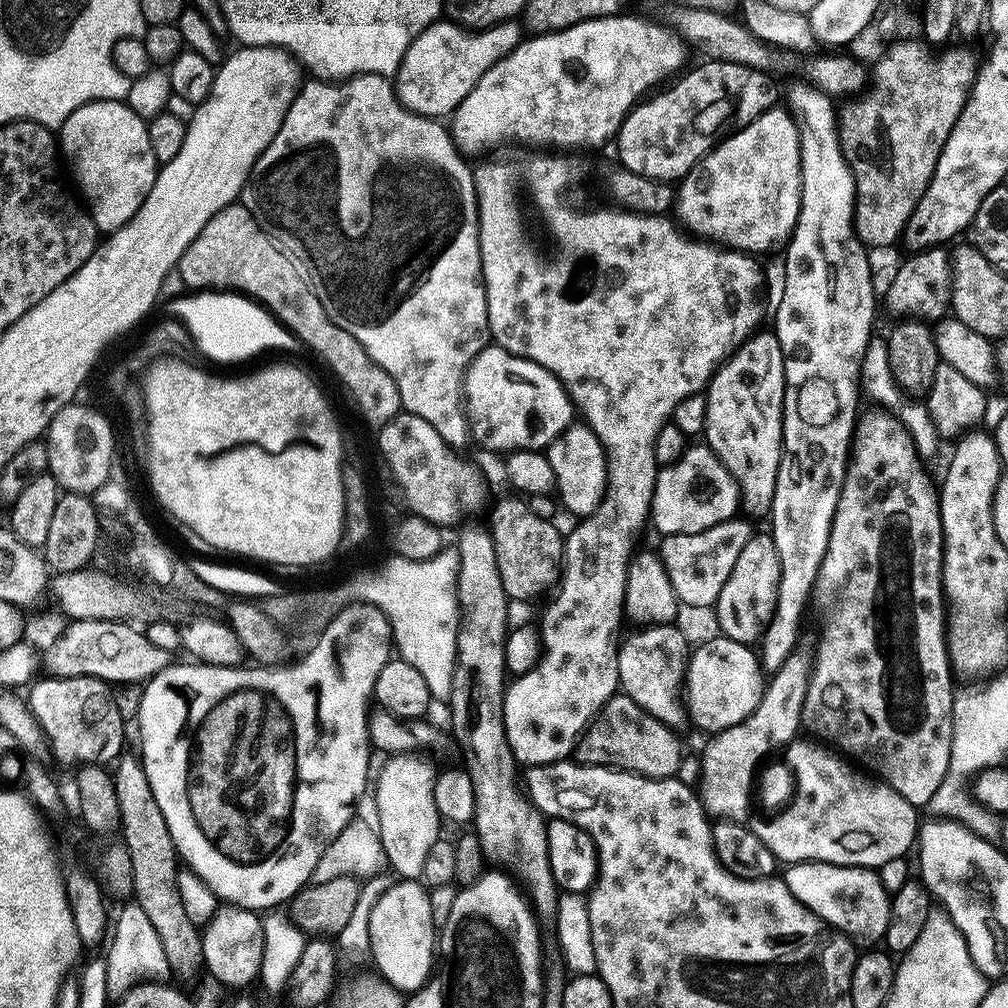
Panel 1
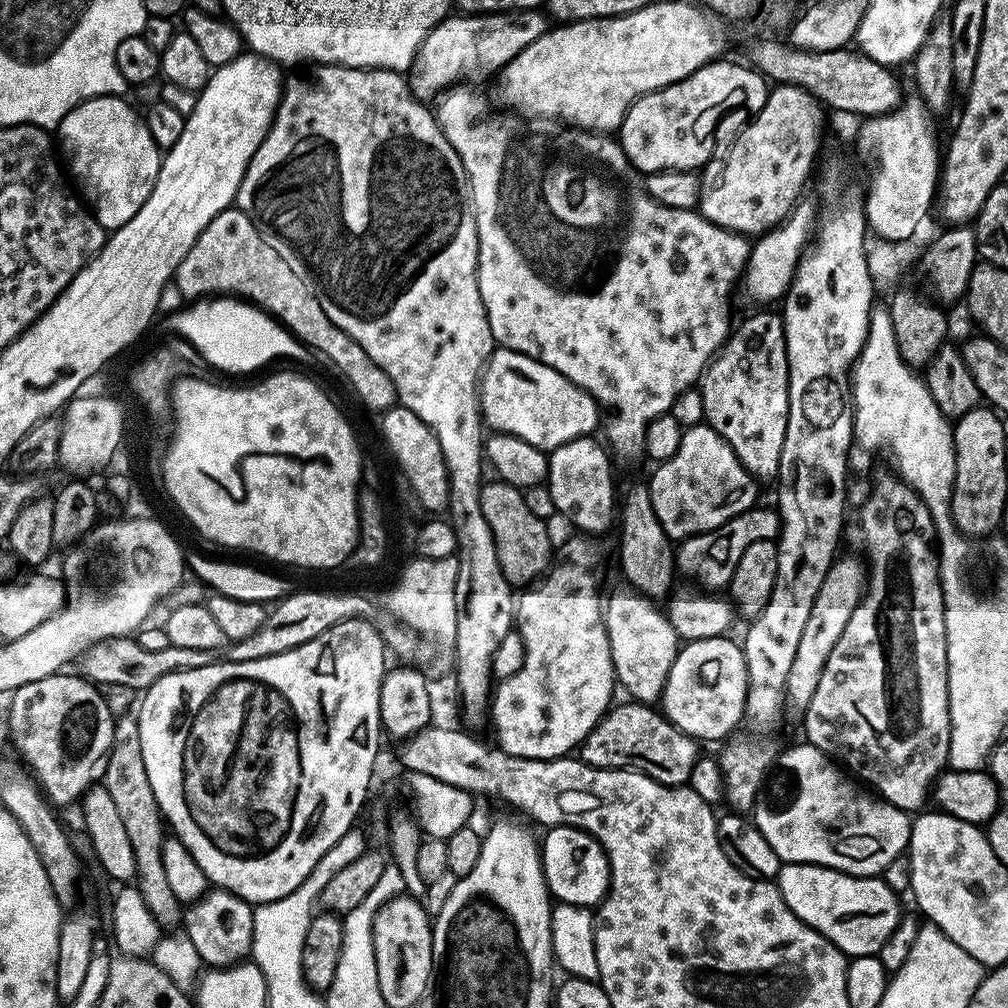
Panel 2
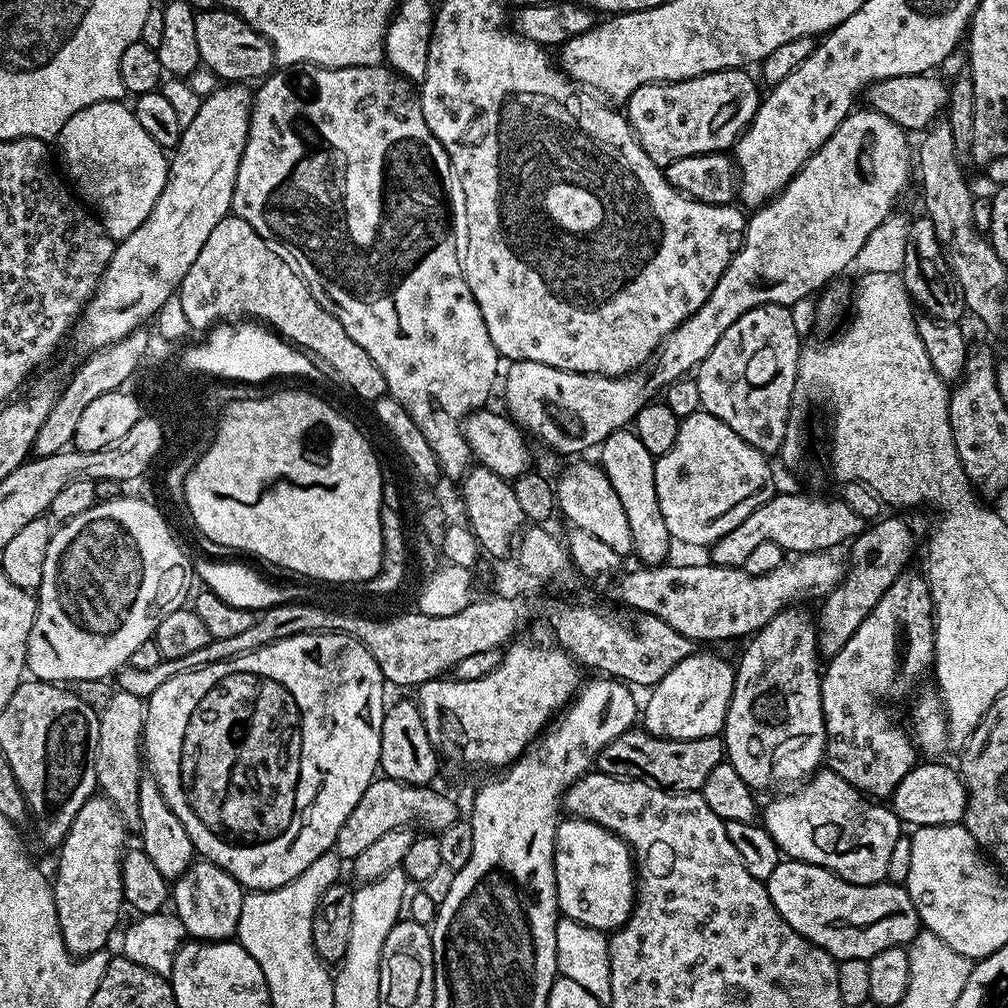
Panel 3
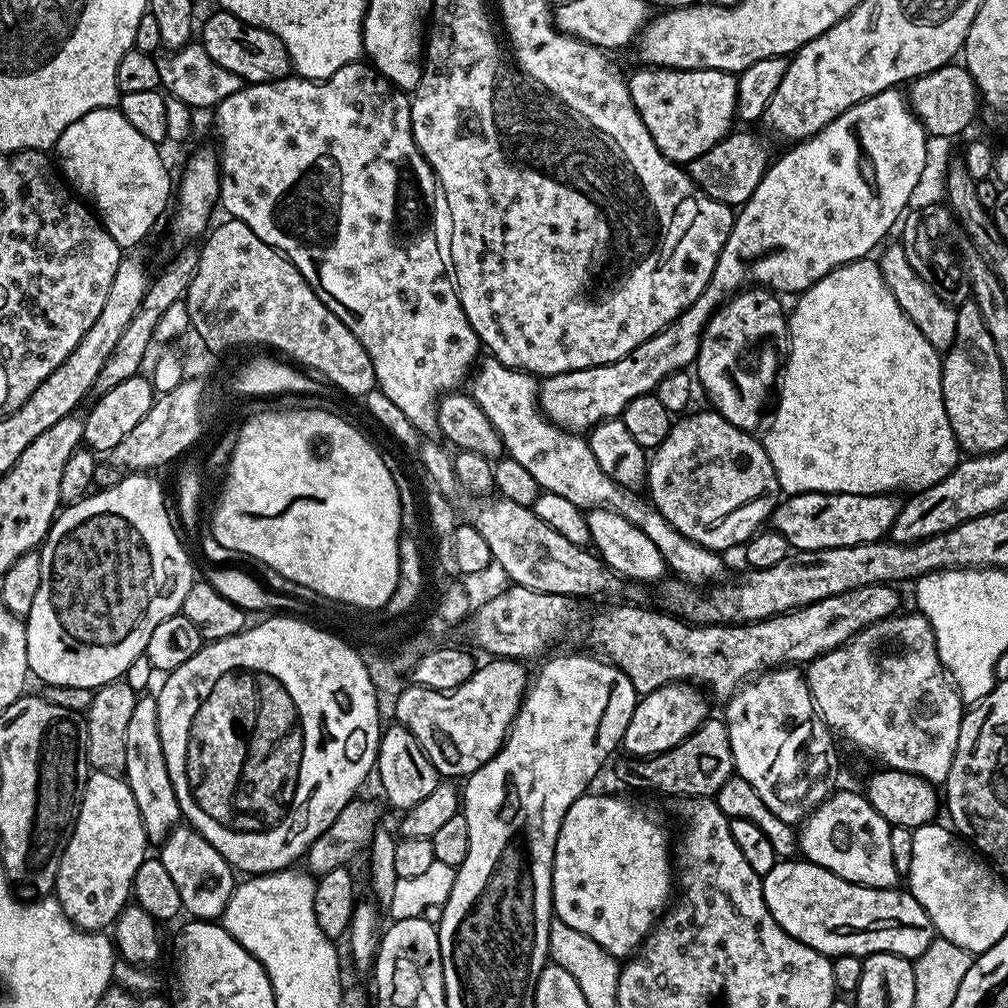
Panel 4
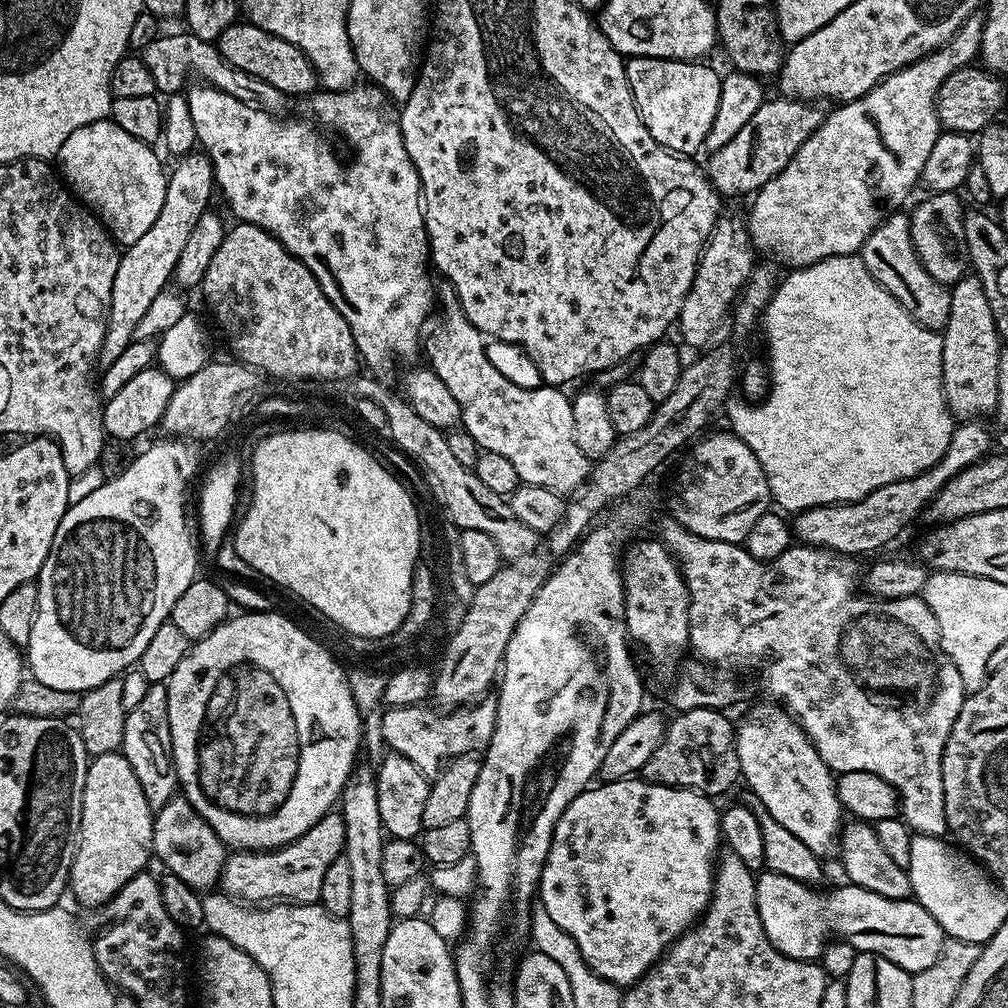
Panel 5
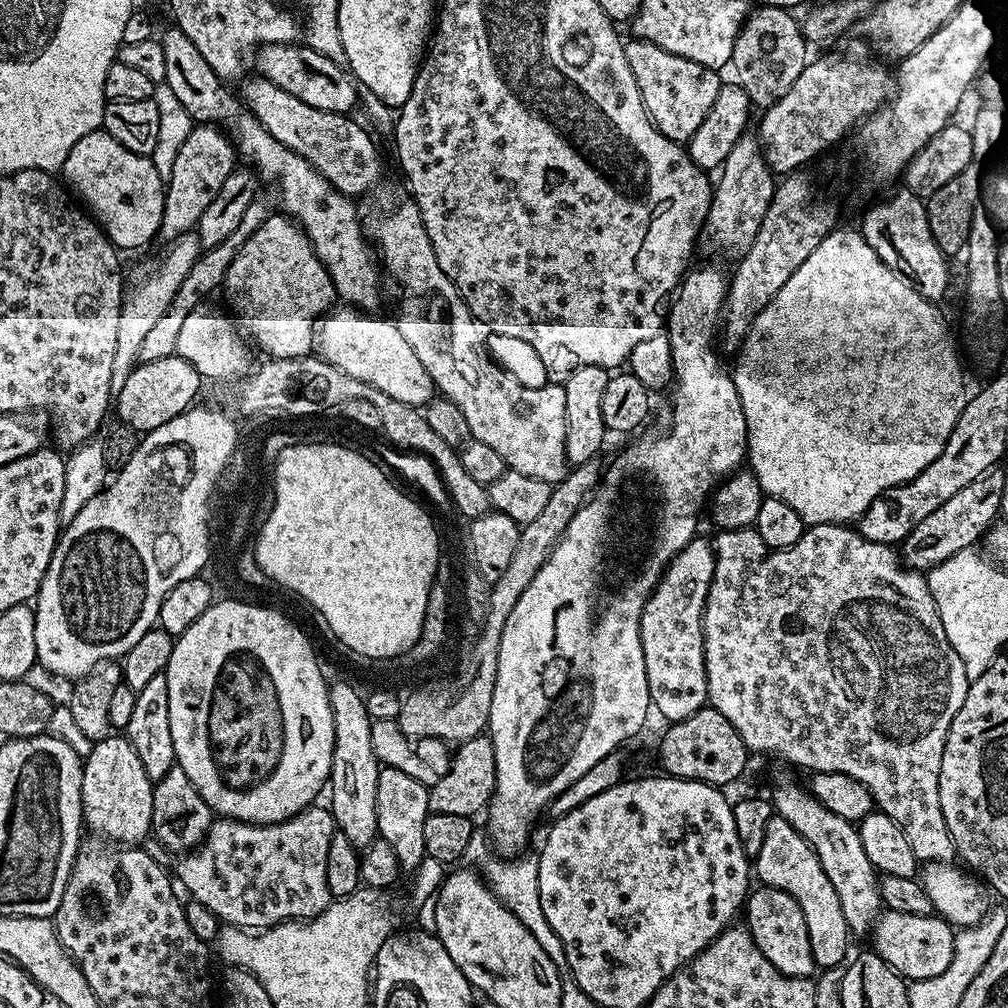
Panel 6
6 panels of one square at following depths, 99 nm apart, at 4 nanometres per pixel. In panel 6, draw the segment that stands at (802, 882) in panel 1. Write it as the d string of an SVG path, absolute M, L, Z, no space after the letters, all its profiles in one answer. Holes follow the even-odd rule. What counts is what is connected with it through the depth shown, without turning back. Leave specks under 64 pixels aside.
M767 886L753 887L746 901L746 916L747 912L748 933L754 938L758 950L762 950L762 954L766 954L766 958L770 958L770 962L774 962L778 970L782 970L782 974L811 977L817 971L814 954L810 954L810 934L806 930L806 918L798 902L794 902L790 894ZM884 910L881 911L871 929L871 936L873 944L871 947L876 955L882 957L908 982L922 978L934 978L934 974L942 974L942 970L950 966L950 958L954 958L956 933L953 925L939 914L919 916L918 914L902 914Z

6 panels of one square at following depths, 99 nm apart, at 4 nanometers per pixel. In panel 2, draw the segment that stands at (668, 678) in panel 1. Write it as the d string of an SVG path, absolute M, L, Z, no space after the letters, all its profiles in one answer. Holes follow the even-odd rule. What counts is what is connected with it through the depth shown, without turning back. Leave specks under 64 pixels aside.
M631 587L616 588L607 593L602 604L602 619L606 626L606 634L610 642L610 654L614 662L616 678L621 689L628 688L633 701L643 702L649 706L655 705L664 694L664 683L670 674L670 666L674 666L676 653L682 647L682 641L677 636L674 626L670 626L667 615L663 611L656 612L657 605L646 596Z

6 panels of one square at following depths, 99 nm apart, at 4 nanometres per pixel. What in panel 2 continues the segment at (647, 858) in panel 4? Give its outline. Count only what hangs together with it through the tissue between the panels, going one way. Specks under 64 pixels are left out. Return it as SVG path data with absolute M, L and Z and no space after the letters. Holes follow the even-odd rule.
M552 826L545 836L542 836L542 859L544 861L544 881L548 883L548 891L561 904L573 904L592 910L603 900L608 892L610 882L610 866L600 843L580 828L567 826Z

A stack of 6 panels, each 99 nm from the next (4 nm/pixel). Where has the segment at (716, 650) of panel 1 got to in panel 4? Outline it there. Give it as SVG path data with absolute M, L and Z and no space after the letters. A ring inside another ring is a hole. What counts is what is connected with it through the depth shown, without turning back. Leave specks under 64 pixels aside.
M691 682L667 684L653 692L643 693L636 701L634 714L630 714L630 726L626 726L622 741L623 751L628 751L625 753L632 758L647 758L678 746L709 719L707 699L709 697Z

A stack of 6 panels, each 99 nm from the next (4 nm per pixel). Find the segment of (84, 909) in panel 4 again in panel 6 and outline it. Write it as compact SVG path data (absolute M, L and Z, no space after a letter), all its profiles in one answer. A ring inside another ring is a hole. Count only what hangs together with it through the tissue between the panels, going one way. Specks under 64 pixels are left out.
M109 734L104 740L97 740L92 745L88 756L83 761L82 806L84 807L84 824L92 827L97 837L107 838L120 846L136 846L140 840L149 839L152 831L152 785L154 783L142 770L142 761L138 750L124 734Z

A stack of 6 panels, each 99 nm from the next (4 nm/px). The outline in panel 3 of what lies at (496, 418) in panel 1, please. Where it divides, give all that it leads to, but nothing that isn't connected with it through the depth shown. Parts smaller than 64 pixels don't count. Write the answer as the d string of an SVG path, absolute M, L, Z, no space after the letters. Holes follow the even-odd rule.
M529 360L509 363L502 376L502 388L503 384L507 415L556 452L595 449L611 432L627 429L656 392L644 370L629 372L627 376L591 376Z

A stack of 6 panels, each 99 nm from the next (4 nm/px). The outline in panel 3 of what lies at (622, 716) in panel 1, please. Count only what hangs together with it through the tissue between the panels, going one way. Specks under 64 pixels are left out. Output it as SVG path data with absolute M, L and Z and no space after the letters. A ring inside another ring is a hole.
M633 726L618 734L618 738L611 740L596 755L594 764L599 771L611 776L623 776L625 780L641 780L653 784L656 788L667 788L669 792L700 792L710 770L714 770L714 766L725 763L725 760L724 741L720 736L707 736L697 740L667 740L661 736L650 735L643 727Z

